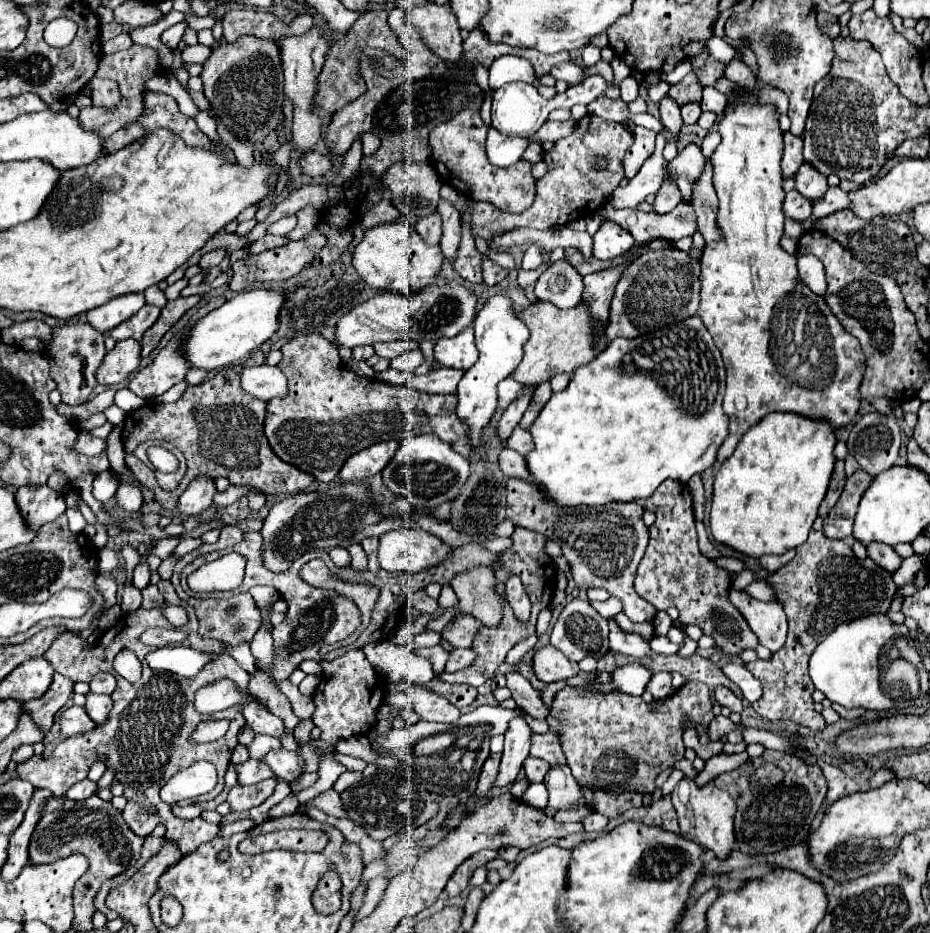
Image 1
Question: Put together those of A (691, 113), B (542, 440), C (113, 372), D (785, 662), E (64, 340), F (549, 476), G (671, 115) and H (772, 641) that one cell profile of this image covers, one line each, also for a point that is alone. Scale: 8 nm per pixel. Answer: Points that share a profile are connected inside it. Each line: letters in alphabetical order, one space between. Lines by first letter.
A
B F
C
D
E
G
H

